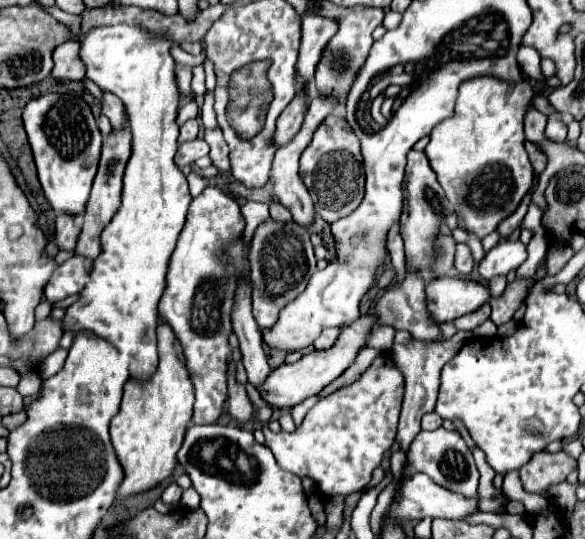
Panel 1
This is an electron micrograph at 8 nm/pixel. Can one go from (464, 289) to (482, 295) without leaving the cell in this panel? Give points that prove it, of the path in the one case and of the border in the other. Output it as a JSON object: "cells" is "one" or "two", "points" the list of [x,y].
{"cells":"one","points":[[470,295]]}

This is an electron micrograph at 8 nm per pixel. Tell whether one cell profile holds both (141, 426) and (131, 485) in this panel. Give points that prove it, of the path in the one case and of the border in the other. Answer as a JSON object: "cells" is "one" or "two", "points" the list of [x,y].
{"cells":"one","points":[[154,440]]}

